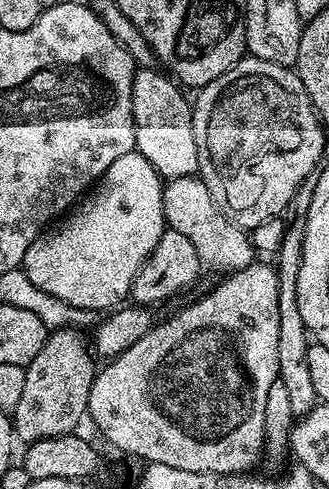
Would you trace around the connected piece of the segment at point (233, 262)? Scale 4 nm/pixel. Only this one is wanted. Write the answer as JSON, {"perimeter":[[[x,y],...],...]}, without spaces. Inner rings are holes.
{"perimeter":[[[201,177],[169,178],[162,186],[162,202],[167,226],[180,231],[180,235],[191,241],[192,247],[196,247],[196,255],[207,270],[219,269],[219,274],[229,275],[255,264],[256,250],[251,245],[247,230],[232,224],[223,215]]]}

